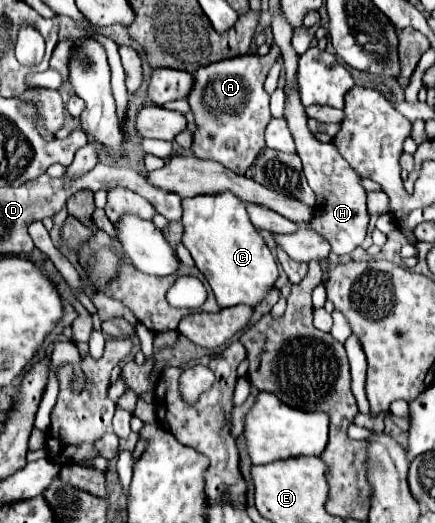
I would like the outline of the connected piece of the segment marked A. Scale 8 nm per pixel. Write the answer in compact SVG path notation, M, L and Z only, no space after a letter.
M277 43L271 45L271 51L265 57L243 55L217 61L213 65L201 67L193 75L193 87L189 93L191 113L195 115L197 131L193 135L193 153L199 159L213 159L223 163L237 175L253 165L257 155L265 149L265 127L271 121L269 95L263 89L271 65L281 57Z

